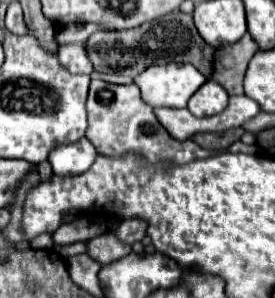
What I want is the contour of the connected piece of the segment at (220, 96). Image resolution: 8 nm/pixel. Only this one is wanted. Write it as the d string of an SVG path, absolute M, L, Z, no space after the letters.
M206 81L188 101L188 109L194 117L208 117L218 115L228 107L230 95L226 89L216 81Z

